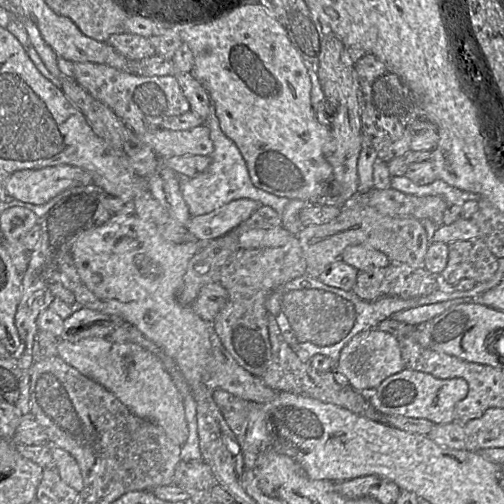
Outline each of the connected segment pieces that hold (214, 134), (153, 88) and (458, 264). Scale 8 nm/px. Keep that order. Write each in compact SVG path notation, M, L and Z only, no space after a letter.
M212 102L211 111L204 119L204 123L209 128L210 138L213 142L213 152L211 154L211 163L203 172L182 179L181 191L183 198L188 206L191 216L204 215L213 210L238 199L248 198L259 202L262 206L268 206L279 214L284 207L291 201L284 197L279 197L264 190L257 188L251 182L246 163L235 145L221 130L219 120L215 114Z
M92 62L73 63L73 67L74 80L92 97L107 105L135 135L156 130L167 118L190 111L175 74L141 76Z
M479 237L466 241L455 241L448 244L448 261L439 275L443 283L456 284L462 279L472 279L478 284L488 281L498 269L498 260L484 240Z

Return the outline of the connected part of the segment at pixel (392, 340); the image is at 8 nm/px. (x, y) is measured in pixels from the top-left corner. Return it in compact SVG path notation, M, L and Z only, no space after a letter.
M371 329L354 336L341 350L335 370L345 375L349 385L363 396L386 378L405 369L398 339L391 333Z

